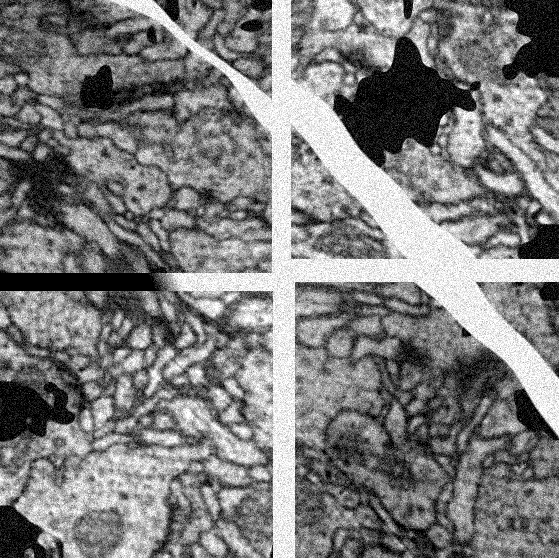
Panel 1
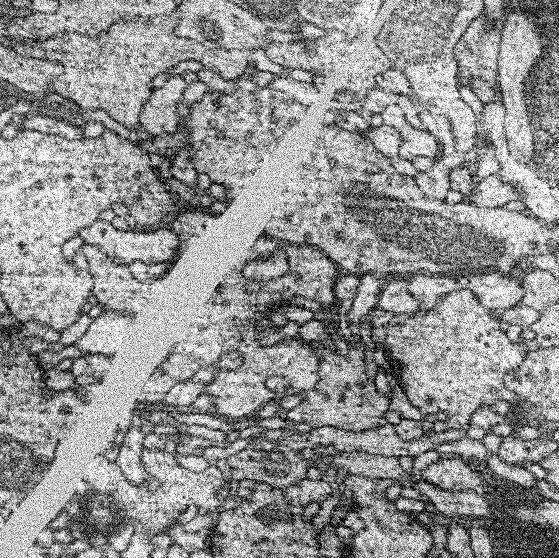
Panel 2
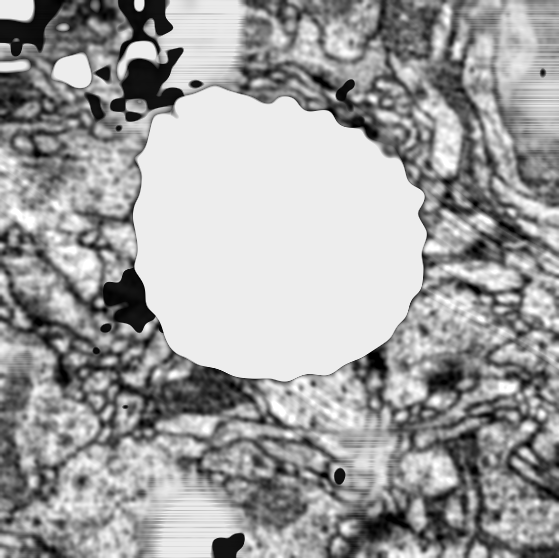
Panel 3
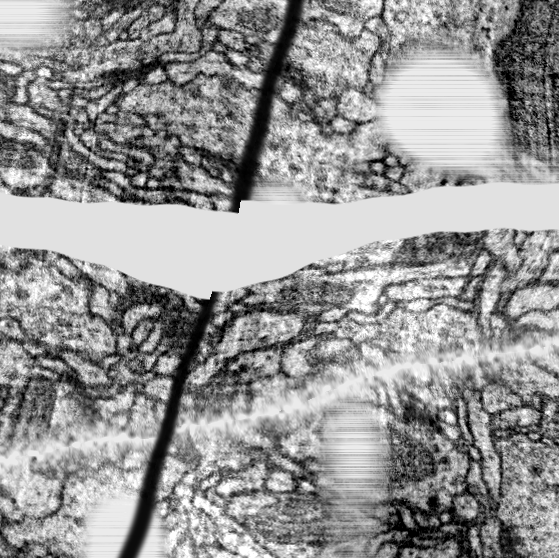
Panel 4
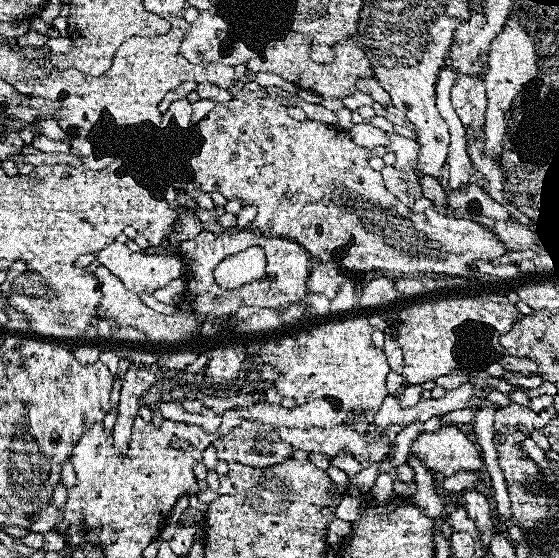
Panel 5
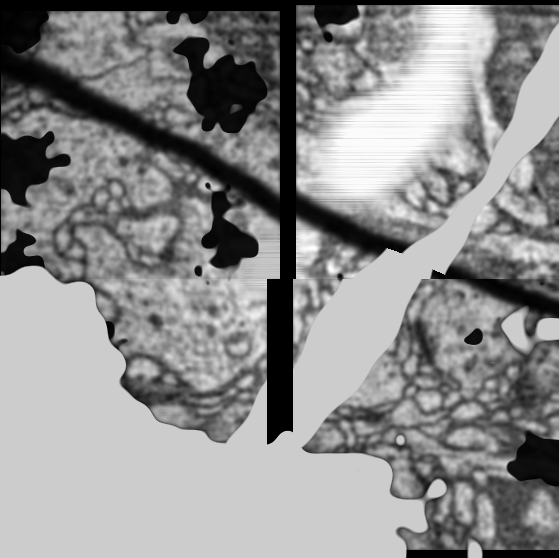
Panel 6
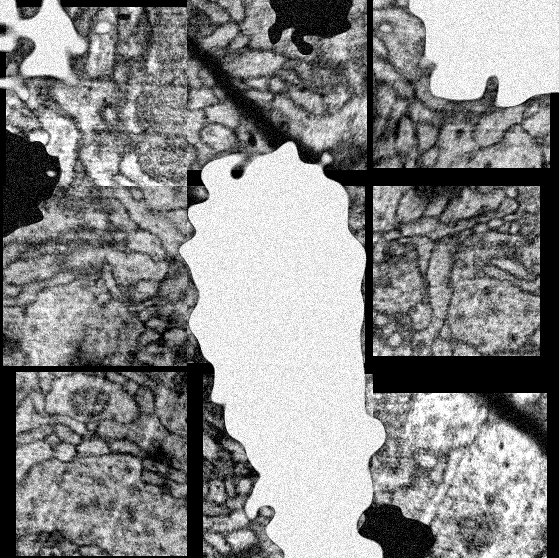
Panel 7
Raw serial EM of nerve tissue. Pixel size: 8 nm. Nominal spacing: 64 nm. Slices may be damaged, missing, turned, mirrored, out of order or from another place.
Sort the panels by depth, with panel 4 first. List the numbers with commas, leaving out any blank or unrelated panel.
4, 1, 7, 3, 5, 2, 6

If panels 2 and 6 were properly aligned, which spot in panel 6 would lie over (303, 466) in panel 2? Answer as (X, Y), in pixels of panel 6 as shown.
(332, 445)

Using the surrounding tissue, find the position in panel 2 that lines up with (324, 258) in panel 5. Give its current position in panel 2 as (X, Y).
(347, 264)

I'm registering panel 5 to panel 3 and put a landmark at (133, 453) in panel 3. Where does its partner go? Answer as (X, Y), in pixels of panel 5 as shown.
(143, 437)

